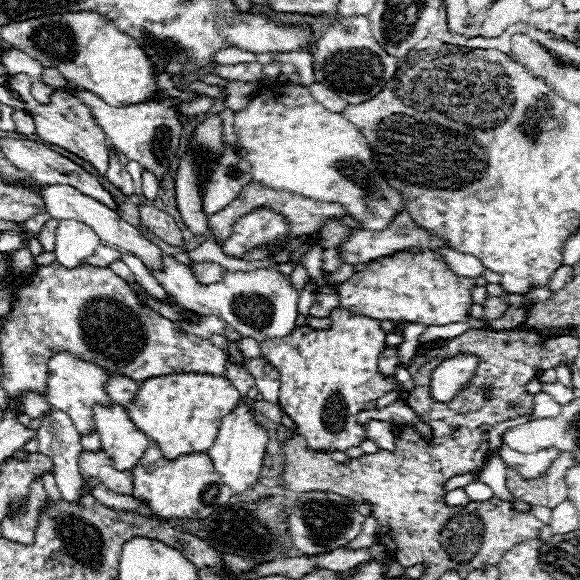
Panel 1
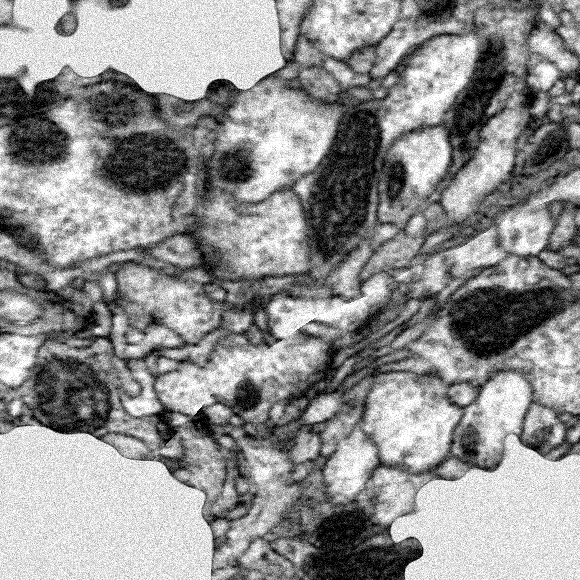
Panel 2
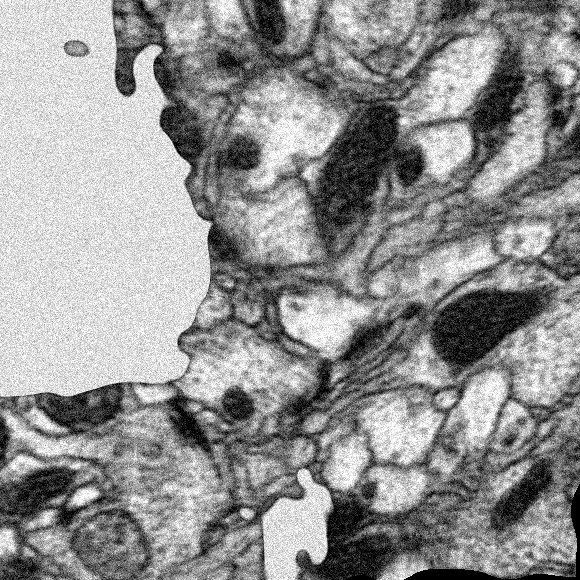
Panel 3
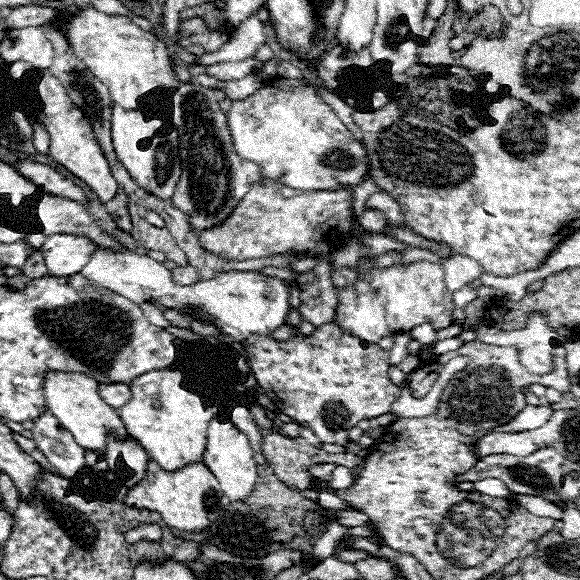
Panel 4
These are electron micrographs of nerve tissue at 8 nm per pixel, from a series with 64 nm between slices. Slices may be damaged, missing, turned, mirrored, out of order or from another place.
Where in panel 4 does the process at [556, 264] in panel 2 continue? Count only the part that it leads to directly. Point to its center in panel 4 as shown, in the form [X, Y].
[33, 268]

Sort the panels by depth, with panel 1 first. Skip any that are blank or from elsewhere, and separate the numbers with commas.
1, 4, 3, 2

